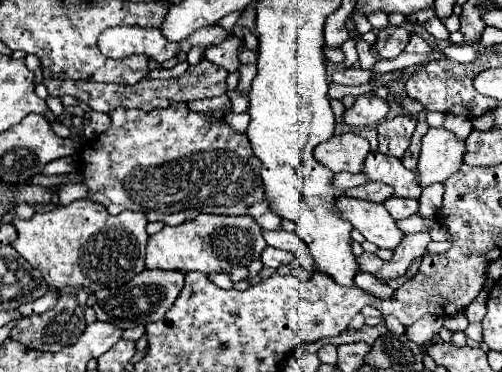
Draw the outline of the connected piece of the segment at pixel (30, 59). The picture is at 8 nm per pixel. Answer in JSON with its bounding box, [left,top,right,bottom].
[25,54,43,84]

